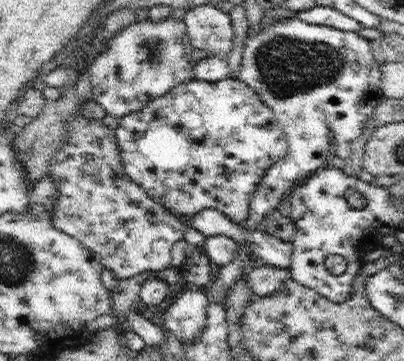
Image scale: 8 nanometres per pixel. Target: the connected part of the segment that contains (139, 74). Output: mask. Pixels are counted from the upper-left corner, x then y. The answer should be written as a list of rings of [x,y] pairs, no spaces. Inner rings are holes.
[[[170,17],[159,22],[151,22],[151,18],[146,21],[135,21],[127,25],[125,29],[117,31],[108,43],[108,50],[99,54],[86,68],[90,76],[93,98],[105,109],[107,114],[111,113],[120,118],[132,114],[145,107],[152,99],[167,95],[177,85],[189,83],[194,78],[194,68],[189,64],[193,49],[184,21],[179,23]]]

